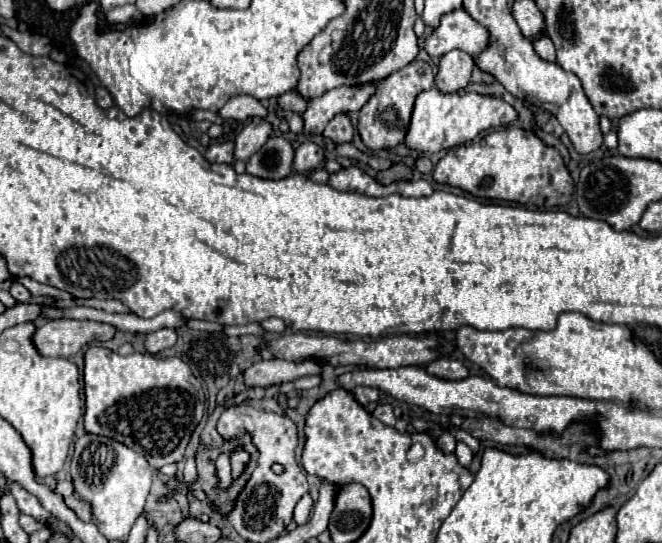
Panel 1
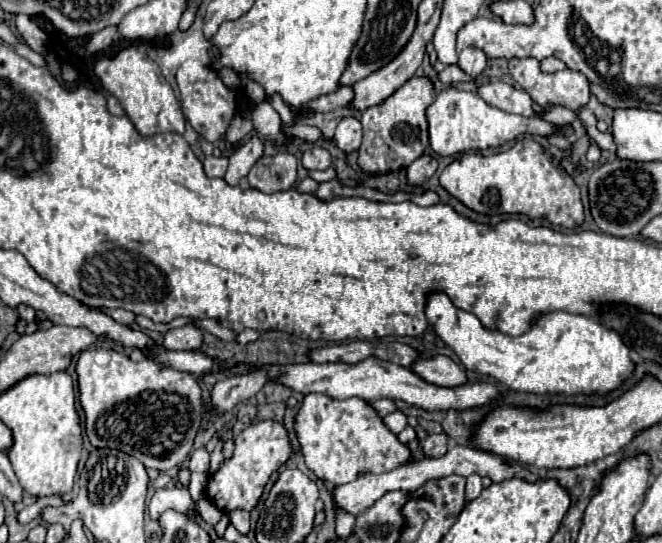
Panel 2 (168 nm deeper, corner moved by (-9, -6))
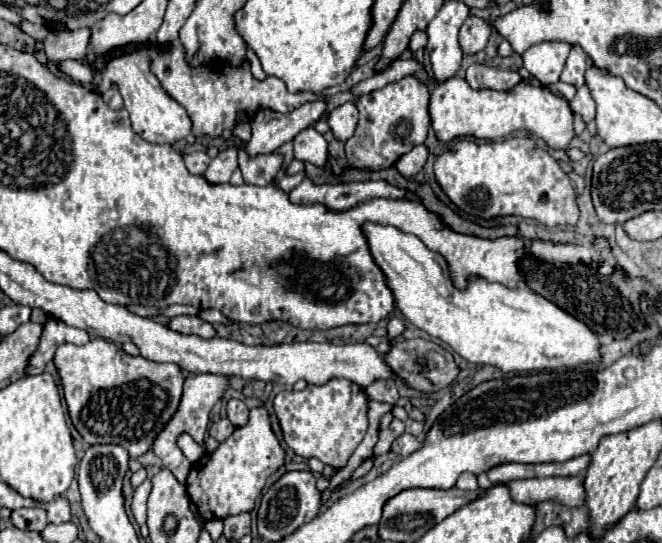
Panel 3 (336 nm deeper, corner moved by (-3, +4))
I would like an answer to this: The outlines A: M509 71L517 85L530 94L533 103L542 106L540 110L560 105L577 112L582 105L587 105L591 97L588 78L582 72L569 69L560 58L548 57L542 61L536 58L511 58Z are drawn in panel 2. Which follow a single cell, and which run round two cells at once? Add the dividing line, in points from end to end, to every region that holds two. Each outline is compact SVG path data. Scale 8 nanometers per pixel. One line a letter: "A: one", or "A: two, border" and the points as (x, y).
A: two, border (539, 61), (538, 67), (546, 73), (560, 71), (566, 66)

